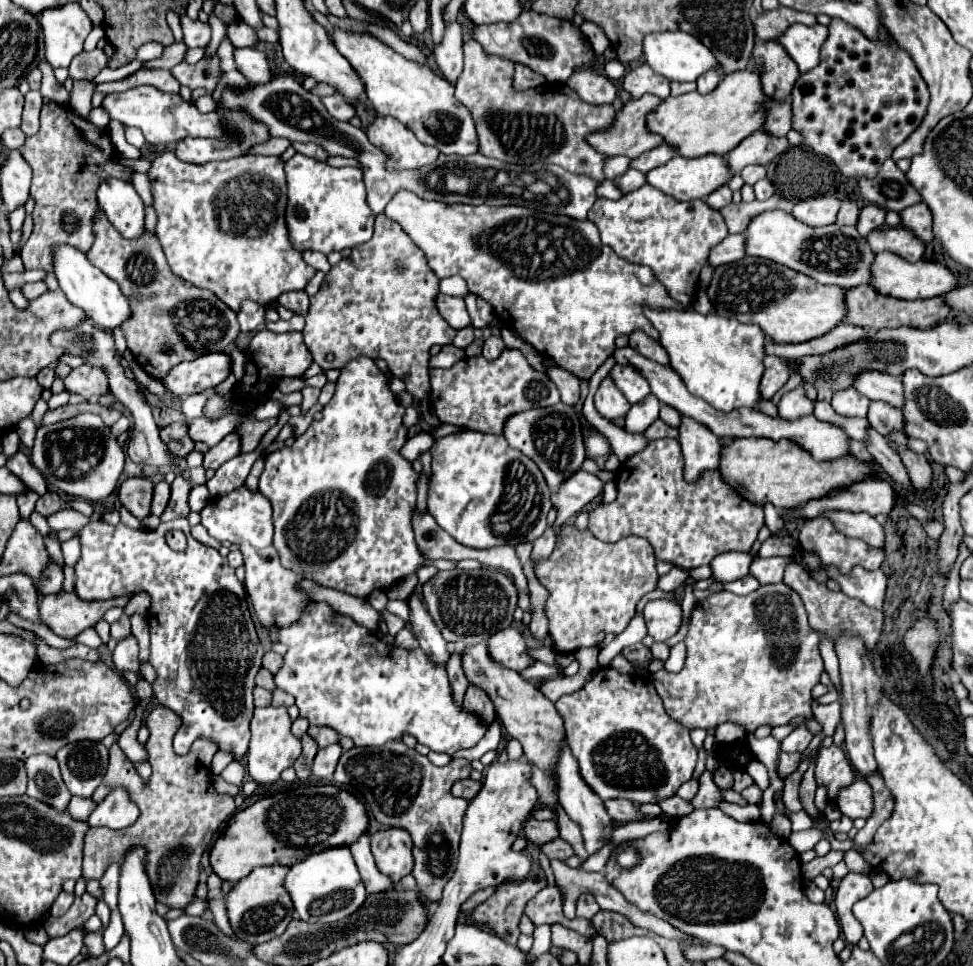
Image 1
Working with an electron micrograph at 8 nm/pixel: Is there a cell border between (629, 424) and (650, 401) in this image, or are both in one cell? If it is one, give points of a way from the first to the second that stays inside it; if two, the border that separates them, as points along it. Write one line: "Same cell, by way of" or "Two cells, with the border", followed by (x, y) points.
Same cell, by way of (646, 420)

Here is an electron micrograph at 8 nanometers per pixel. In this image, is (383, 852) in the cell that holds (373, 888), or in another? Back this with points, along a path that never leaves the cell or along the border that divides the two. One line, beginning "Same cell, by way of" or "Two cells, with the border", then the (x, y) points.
Two cells, with the border (369, 834), (371, 851), (378, 870), (398, 884)

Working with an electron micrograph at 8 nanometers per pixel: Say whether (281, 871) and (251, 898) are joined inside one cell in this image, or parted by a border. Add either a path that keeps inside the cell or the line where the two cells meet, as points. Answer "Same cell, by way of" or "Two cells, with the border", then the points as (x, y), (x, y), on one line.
Same cell, by way of (266, 887)

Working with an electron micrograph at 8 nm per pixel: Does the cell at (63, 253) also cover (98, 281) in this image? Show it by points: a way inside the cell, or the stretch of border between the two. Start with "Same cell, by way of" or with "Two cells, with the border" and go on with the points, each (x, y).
Same cell, by way of (88, 278)

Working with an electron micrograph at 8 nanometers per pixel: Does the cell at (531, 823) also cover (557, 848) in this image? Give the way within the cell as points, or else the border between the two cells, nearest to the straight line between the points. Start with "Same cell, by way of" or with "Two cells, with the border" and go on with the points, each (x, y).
Two cells, with the border (535, 847), (537, 845), (545, 844), (546, 842), (549, 842), (550, 840), (553, 840), (554, 838), (560, 836)

